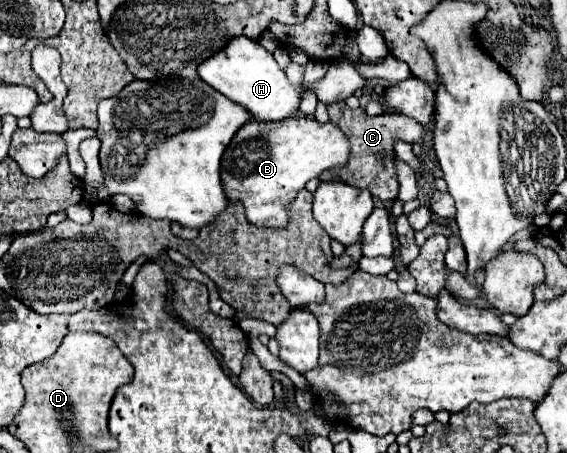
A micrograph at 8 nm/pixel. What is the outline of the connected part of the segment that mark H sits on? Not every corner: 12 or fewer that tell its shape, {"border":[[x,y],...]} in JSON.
{"border":[[245,36],[199,66],[253,120],[285,120],[301,96]]}

